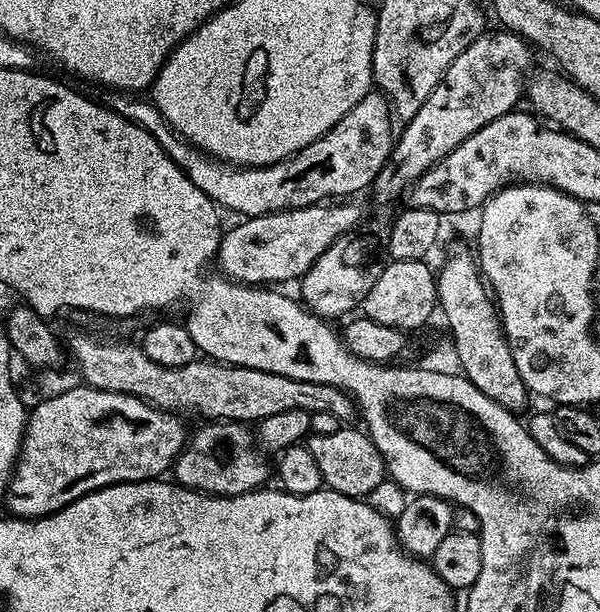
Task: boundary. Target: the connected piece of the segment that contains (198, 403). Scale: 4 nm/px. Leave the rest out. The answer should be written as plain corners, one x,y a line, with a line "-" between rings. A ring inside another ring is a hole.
76,333
66,341
66,349
80,368
83,384
102,391
114,391
134,395
155,409
185,415
197,413
200,419
219,419
258,423
270,415
282,415
282,411
306,411
329,413
341,423
348,423
357,416
355,401
348,393
326,383
306,383
302,379
286,379
286,375
274,375
241,365
225,365
211,359
197,359
182,367
162,367
144,354
139,344
128,341
103,341
92,333

